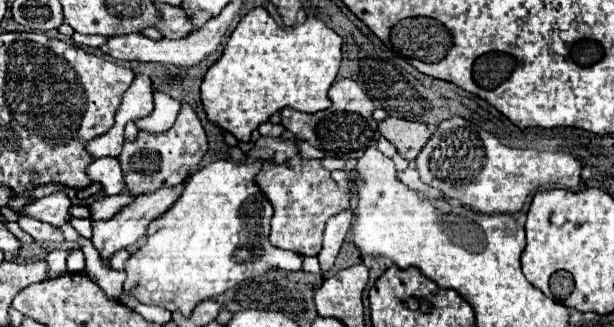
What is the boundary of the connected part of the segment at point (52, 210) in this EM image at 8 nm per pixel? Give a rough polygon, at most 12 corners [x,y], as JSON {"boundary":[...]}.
{"boundary":[[64,192],[36,198],[20,210],[52,226],[70,218],[70,198]]}

